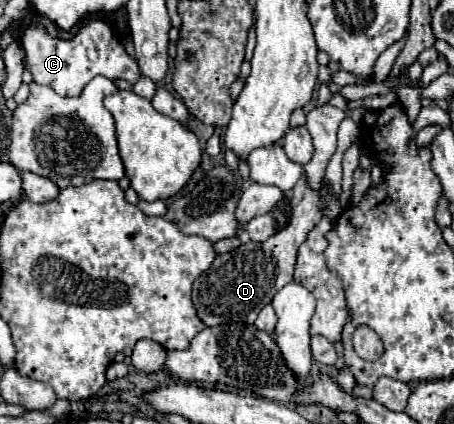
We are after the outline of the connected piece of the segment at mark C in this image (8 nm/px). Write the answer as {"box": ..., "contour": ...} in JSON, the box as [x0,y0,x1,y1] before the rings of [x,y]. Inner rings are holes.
{"box":[22,18,140,96],"contour":[[[80,18],[78,32],[68,40],[52,36],[40,24],[30,24],[22,34],[22,48],[26,52],[24,66],[32,72],[34,82],[52,88],[60,96],[82,94],[84,86],[98,74],[102,74],[110,80],[120,78],[130,84],[134,84],[140,78],[138,64],[126,54],[124,46],[120,44],[120,40],[114,34],[114,30],[102,20]]]}

